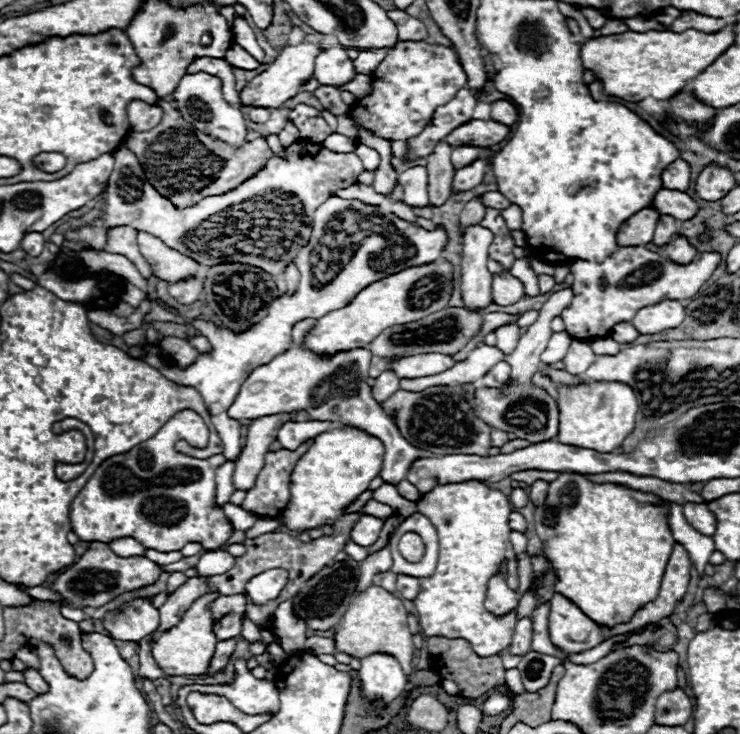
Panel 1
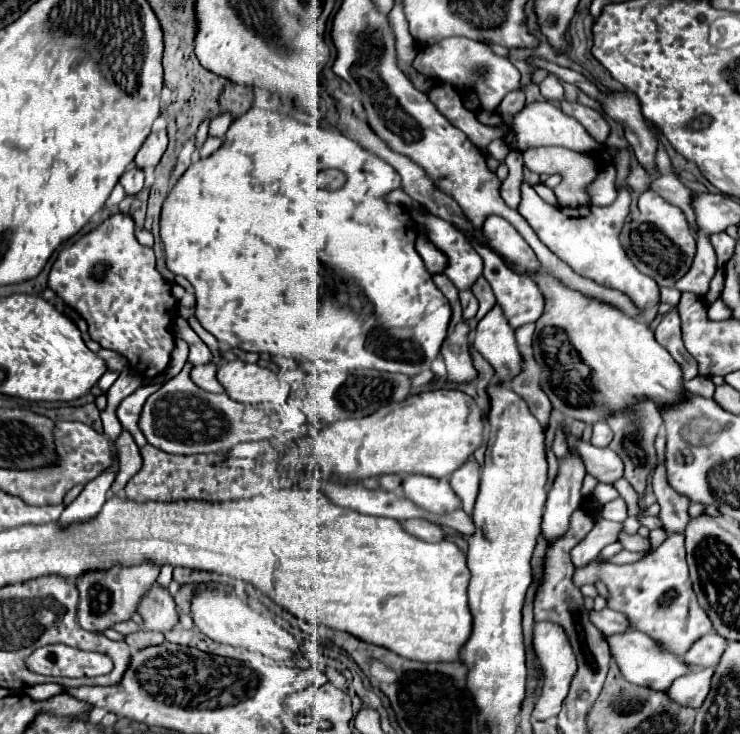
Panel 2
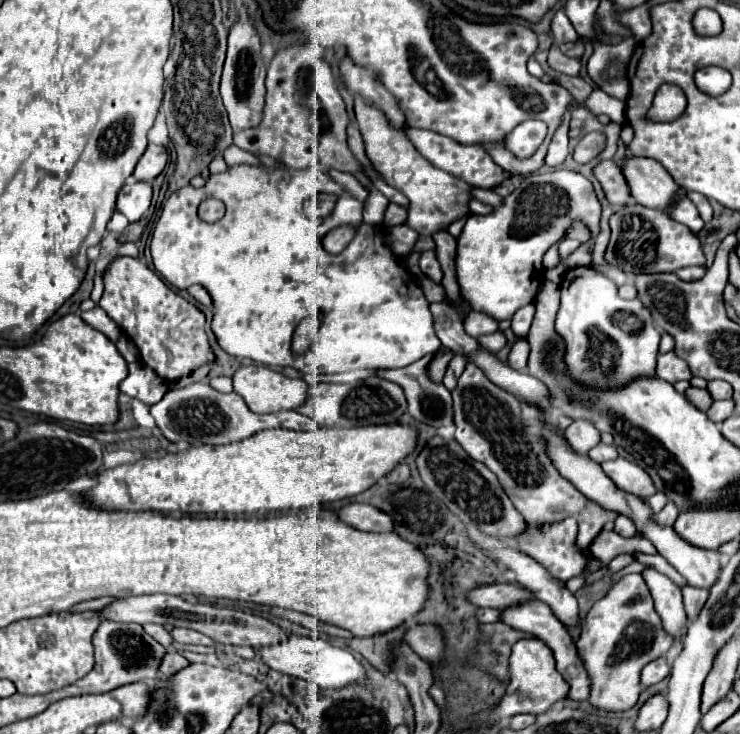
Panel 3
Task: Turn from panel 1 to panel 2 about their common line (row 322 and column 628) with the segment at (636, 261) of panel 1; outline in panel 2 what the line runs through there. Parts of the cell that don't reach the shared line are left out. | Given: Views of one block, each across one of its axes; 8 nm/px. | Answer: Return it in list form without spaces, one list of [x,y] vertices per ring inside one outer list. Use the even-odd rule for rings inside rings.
[[[678,532],[670,534],[658,550],[636,564],[596,562],[594,558],[588,566],[575,570],[573,582],[581,587],[584,584],[596,584],[596,578],[610,590],[608,608],[628,614],[632,630],[650,634],[658,642],[664,642],[668,650],[676,650],[676,654],[686,654],[698,638],[712,630],[712,622],[700,608],[692,590],[692,582],[688,578],[684,536]]]

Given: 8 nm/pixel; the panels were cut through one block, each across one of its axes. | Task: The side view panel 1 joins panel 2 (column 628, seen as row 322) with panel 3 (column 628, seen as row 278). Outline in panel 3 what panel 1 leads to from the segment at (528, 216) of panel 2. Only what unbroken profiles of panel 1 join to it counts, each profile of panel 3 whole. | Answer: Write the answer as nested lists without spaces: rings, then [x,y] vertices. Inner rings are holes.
[[[592,266],[568,270],[560,290],[562,304],[556,316],[556,332],[566,342],[564,360],[576,380],[610,390],[636,376],[654,376],[660,332],[652,324],[650,310],[638,298],[620,298],[618,286]]]

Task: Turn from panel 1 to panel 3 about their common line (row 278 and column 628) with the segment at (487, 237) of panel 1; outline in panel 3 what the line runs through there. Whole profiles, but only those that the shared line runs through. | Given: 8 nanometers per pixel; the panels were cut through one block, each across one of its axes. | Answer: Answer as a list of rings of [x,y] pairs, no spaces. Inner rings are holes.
[[[626,458],[602,462],[602,468],[618,488],[622,488],[630,494],[636,494],[640,498],[650,498],[656,492],[648,474],[634,462],[628,462]]]

